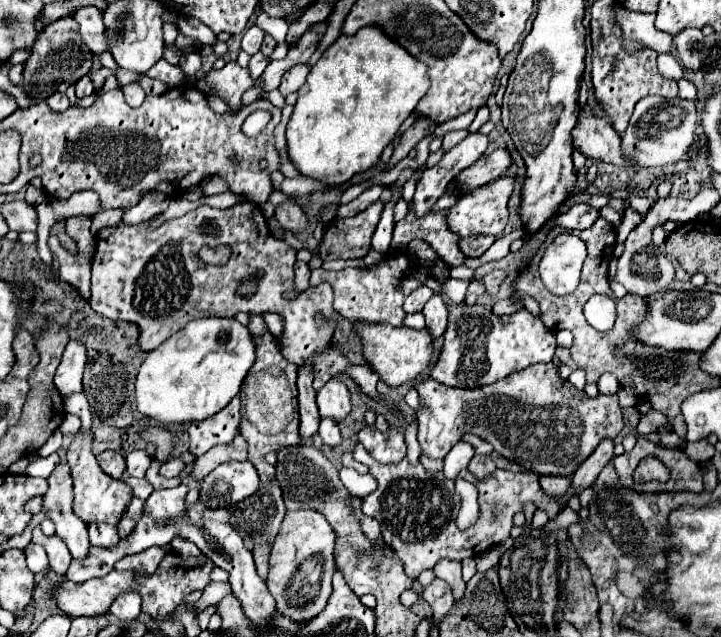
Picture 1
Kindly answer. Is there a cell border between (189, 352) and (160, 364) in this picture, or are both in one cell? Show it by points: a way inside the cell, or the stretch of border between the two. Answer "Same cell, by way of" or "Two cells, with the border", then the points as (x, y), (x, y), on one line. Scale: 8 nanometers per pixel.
Same cell, by way of (174, 356)

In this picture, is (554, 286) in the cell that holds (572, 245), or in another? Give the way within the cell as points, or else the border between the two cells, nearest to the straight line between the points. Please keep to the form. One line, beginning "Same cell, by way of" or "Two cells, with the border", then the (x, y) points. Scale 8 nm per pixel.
Same cell, by way of (551, 281)

